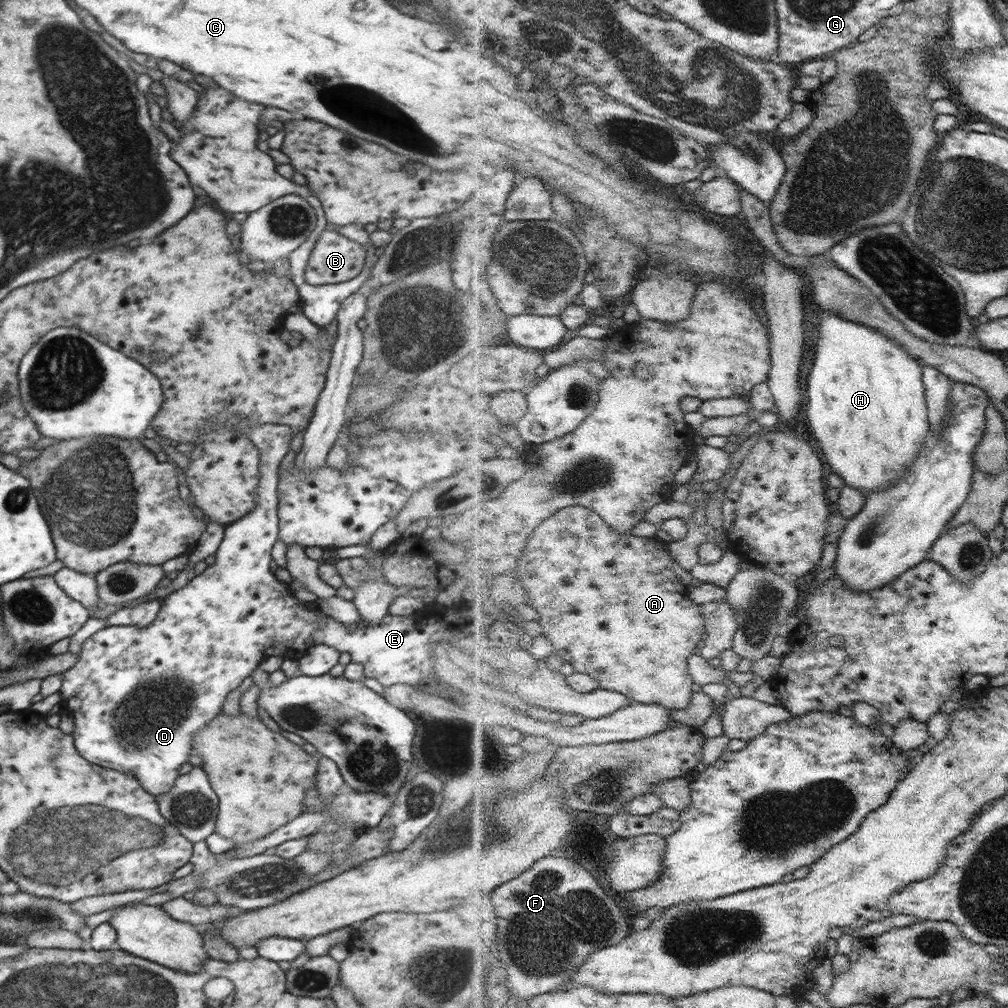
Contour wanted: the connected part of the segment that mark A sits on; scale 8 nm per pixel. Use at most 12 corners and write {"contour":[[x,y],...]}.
{"contour":[[570,506],[518,577],[576,671],[685,710],[703,604],[668,541]]}

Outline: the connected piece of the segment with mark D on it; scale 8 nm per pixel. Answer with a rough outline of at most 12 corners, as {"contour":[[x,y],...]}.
{"contour":[[286,424],[256,508],[148,626],[85,640],[59,690],[80,756],[170,792],[194,734],[324,615],[270,571]]}

